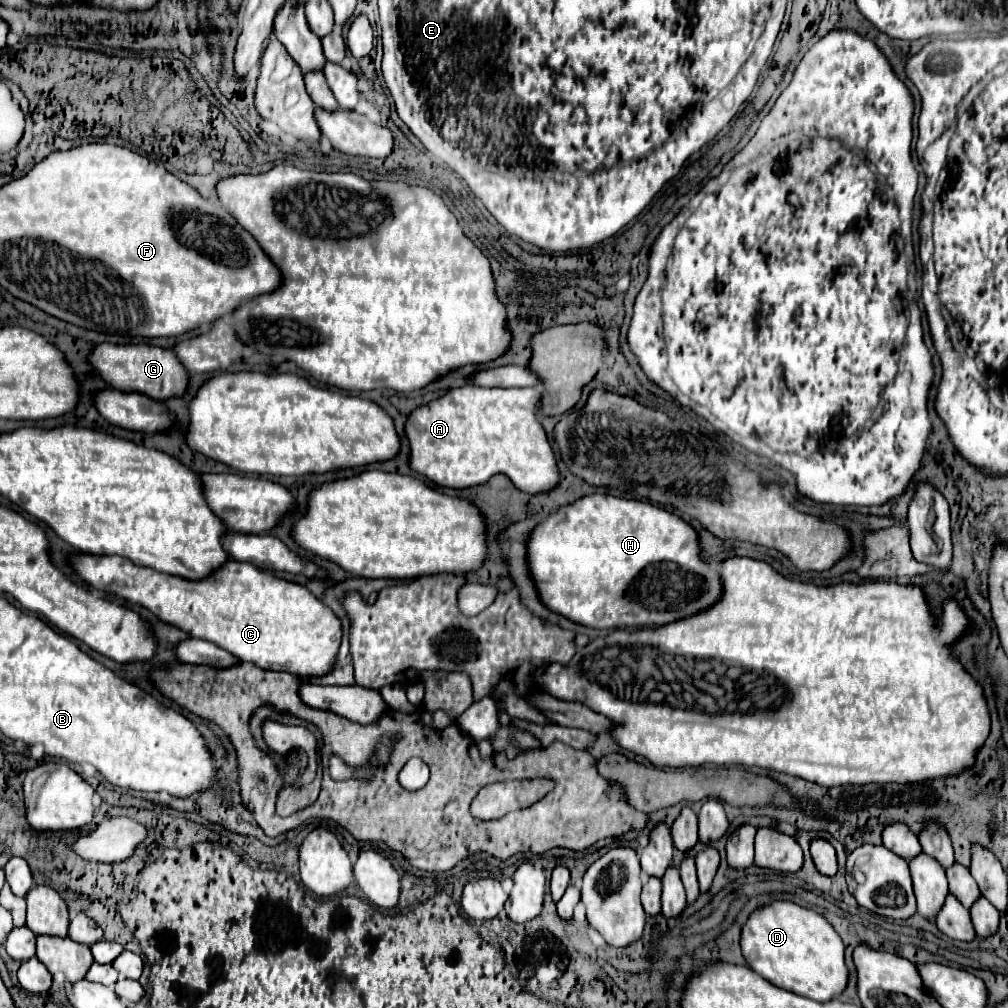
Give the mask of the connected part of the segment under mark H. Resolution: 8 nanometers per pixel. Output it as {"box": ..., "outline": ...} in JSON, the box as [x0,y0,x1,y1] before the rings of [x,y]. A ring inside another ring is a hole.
{"box":[528,495,722,629],"outline":[[[614,495],[582,497],[576,503],[560,507],[560,511],[556,515],[550,515],[544,523],[538,523],[538,527],[528,537],[528,563],[530,563],[530,571],[538,585],[538,593],[542,597],[544,605],[576,623],[582,623],[582,625],[594,627],[594,629],[616,629],[616,627],[634,627],[634,625],[644,625],[644,627],[646,625],[656,625],[656,627],[668,625],[672,621],[680,621],[680,619],[692,617],[704,609],[710,609],[720,599],[720,593],[722,593],[720,573],[702,561],[698,533],[690,523],[686,523],[684,519],[680,519],[674,513],[668,513],[666,509],[662,509],[656,504],[634,501],[634,499],[620,499]]]}

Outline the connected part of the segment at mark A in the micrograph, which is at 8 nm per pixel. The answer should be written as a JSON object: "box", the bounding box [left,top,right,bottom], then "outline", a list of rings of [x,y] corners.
{"box":[406,387,558,495],"outline":[[[460,387],[418,407],[406,421],[410,439],[410,467],[448,489],[486,483],[492,475],[506,475],[516,489],[538,495],[558,487],[556,455],[540,423],[540,389]]]}

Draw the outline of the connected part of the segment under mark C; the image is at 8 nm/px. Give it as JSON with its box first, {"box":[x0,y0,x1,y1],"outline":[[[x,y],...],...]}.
{"box":[74,555,342,679],"outline":[[[82,555],[74,559],[76,573],[94,589],[104,593],[114,593],[124,597],[126,601],[144,605],[150,609],[158,619],[176,625],[178,629],[186,631],[196,639],[214,641],[218,647],[228,649],[240,661],[254,663],[262,669],[270,671],[288,671],[302,679],[314,679],[328,675],[336,665],[336,655],[342,641],[342,621],[318,601],[304,585],[280,579],[266,571],[256,569],[250,563],[228,561],[220,571],[210,575],[202,581],[188,581],[178,575],[158,573],[148,567],[138,567],[124,557],[96,557],[96,555]]]}

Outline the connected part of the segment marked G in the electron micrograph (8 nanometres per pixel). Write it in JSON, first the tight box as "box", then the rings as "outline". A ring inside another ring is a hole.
{"box":[90,343,190,401],"outline":[[[110,343],[96,345],[90,355],[90,363],[100,371],[104,381],[112,385],[114,389],[124,391],[124,393],[142,393],[156,401],[166,401],[172,397],[186,395],[188,383],[190,383],[188,371],[182,367],[178,357],[174,357],[170,349],[160,349],[160,347],[144,345],[144,343],[140,345],[110,345]]]}

